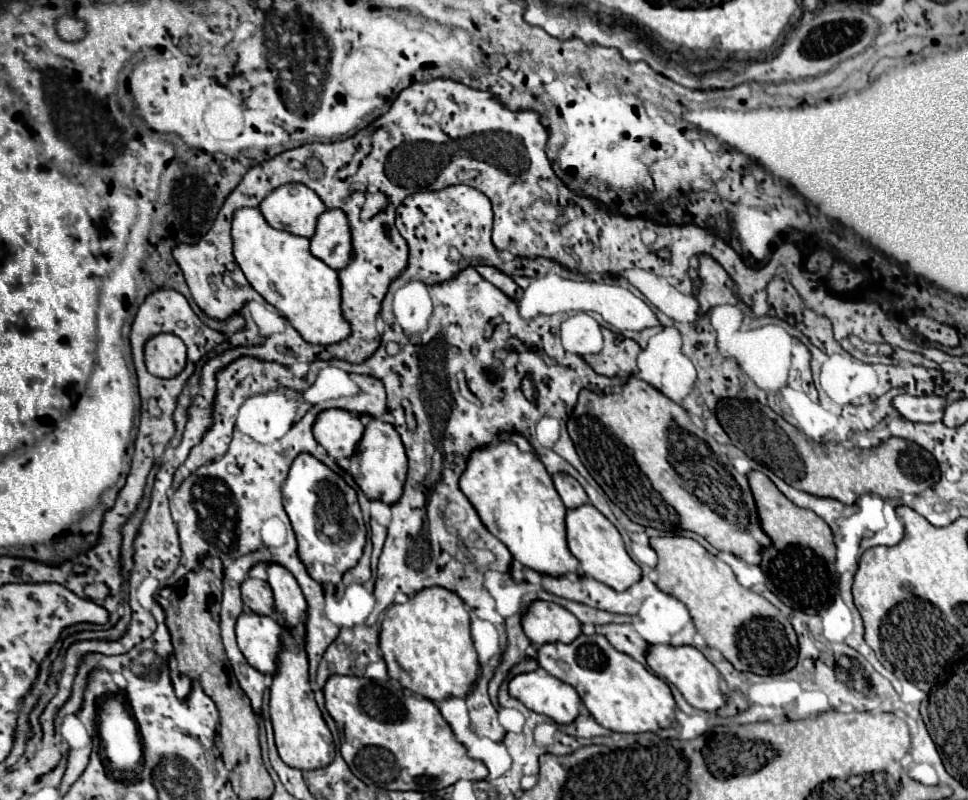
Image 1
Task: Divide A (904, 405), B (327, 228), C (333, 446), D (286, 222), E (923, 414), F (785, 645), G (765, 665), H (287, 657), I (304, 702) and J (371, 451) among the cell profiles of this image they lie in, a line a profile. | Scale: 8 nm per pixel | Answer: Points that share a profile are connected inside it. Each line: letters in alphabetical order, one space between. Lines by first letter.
A E
B
C
D
F G
H I
J

